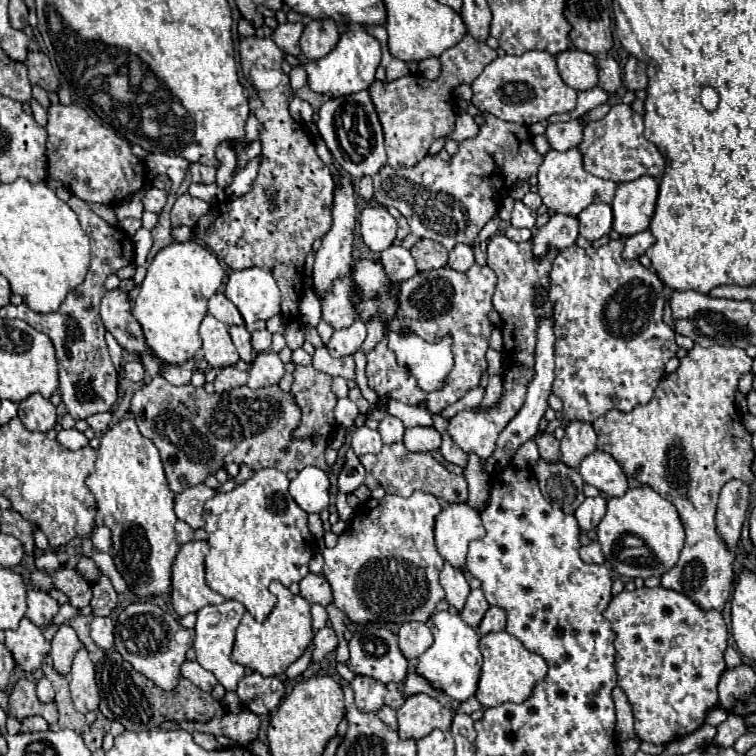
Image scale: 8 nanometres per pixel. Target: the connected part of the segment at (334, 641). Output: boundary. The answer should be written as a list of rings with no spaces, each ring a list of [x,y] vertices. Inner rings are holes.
[[[324,627],[320,631],[314,633],[314,639],[312,639],[312,645],[314,645],[314,651],[312,651],[312,663],[318,663],[322,661],[328,653],[332,653],[338,645],[338,635],[332,627]]]

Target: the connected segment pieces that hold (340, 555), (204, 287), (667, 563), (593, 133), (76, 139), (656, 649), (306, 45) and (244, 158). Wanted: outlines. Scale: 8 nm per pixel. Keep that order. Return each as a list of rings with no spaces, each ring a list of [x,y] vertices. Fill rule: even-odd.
[[[414,491],[410,497],[386,495],[382,501],[368,499],[362,503],[348,529],[338,537],[334,549],[324,549],[324,577],[328,579],[334,605],[344,611],[350,623],[408,623],[428,621],[434,607],[444,599],[444,589],[438,583],[438,575],[444,567],[444,559],[434,545],[434,519],[442,511],[438,499],[424,491]]]
[[[196,241],[170,243],[156,253],[156,257],[148,265],[146,279],[140,287],[140,295],[134,301],[132,313],[138,319],[138,323],[142,325],[142,331],[146,335],[146,343],[154,349],[154,353],[160,359],[164,359],[170,365],[180,365],[180,363],[190,361],[198,355],[198,351],[202,347],[202,339],[200,339],[198,329],[200,329],[202,319],[208,313],[208,299],[218,291],[222,281],[224,281],[224,269],[218,263],[216,255],[210,253],[206,247],[202,247]]]
[[[648,485],[628,489],[622,497],[610,497],[606,515],[596,527],[596,533],[606,561],[628,579],[662,577],[676,565],[684,547],[684,527],[676,507]]]
[[[626,103],[612,105],[610,113],[603,119],[587,124],[578,149],[582,153],[584,169],[588,173],[602,179],[610,179],[614,183],[634,181],[642,175],[660,177],[666,169],[666,161],[656,149],[656,145],[644,137],[642,117],[634,113],[632,107]]]
[[[62,103],[48,109],[48,179],[60,179],[86,203],[118,205],[126,195],[144,187],[144,163],[134,157],[130,143],[114,129],[92,118],[82,107]]]
[[[642,587],[616,595],[604,615],[612,623],[612,631],[616,635],[614,647],[618,685],[632,703],[636,735],[642,741],[662,745],[700,729],[704,725],[706,713],[718,705],[718,675],[722,675],[722,671],[726,669],[724,651],[728,641],[728,627],[722,619],[722,613],[702,611],[686,595],[668,591],[664,587]]]
[[[312,19],[306,23],[302,39],[300,39],[300,47],[306,59],[310,61],[318,61],[322,57],[326,57],[338,43],[340,35],[336,29],[336,23],[332,19]]]
[[[256,139],[256,141],[252,141],[250,147],[248,147],[246,151],[242,151],[242,155],[238,157],[238,169],[244,167],[252,157],[256,157],[256,155],[260,155],[260,153],[262,153],[262,143],[260,143],[260,139]]]

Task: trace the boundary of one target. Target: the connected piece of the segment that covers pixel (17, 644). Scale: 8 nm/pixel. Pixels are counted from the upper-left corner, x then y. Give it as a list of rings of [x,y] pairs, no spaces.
[[[26,617],[20,621],[18,629],[6,631],[4,643],[24,673],[34,673],[40,669],[44,657],[50,653],[50,641],[46,641],[42,631]]]

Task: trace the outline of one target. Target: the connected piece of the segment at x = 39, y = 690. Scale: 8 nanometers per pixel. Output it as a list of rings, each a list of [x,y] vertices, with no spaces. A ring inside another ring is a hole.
[[[44,677],[42,681],[38,681],[38,687],[36,687],[36,695],[42,703],[52,703],[54,701],[54,689],[50,685],[50,681]]]

